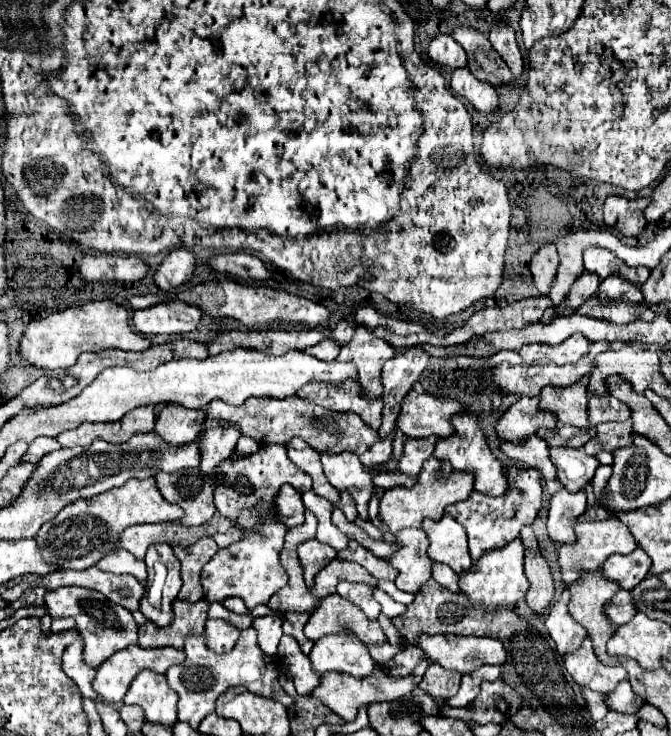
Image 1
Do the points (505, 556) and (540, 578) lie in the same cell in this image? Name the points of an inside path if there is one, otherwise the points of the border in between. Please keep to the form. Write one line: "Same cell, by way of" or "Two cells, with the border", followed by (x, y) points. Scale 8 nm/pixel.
Two cells, with the border (524, 557), (524, 571)

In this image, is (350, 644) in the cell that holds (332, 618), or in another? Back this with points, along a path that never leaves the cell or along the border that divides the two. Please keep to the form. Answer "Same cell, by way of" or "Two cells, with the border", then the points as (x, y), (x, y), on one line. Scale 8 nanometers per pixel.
Two cells, with the border (314, 642), (323, 636), (337, 633), (340, 629), (344, 628), (355, 633), (356, 637), (367, 646)

